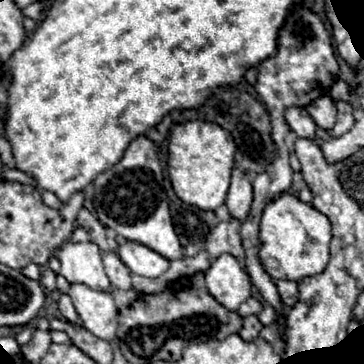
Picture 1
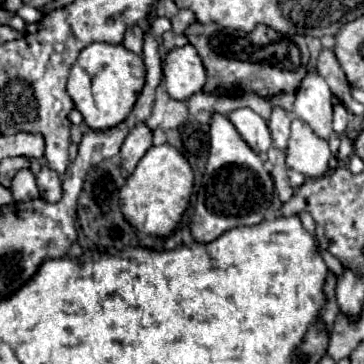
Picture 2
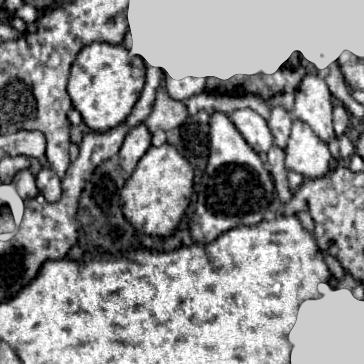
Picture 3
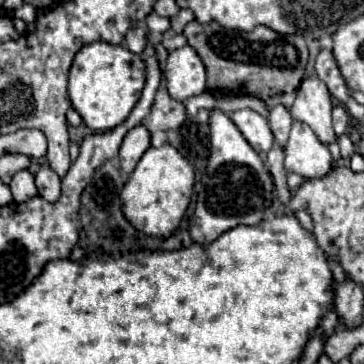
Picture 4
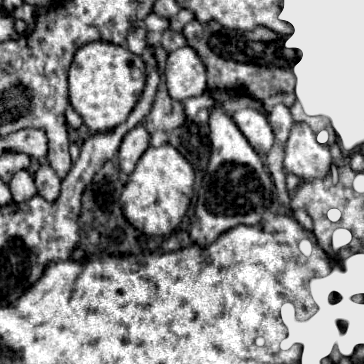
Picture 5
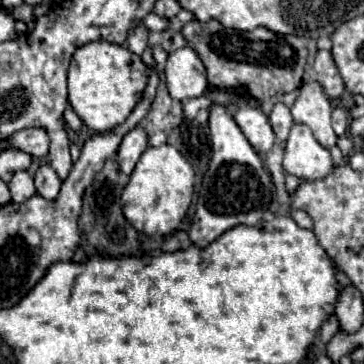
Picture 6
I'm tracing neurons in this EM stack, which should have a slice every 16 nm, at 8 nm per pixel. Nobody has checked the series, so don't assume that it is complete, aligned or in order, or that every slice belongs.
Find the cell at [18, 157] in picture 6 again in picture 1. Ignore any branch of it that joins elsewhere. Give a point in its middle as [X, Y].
[345, 122]

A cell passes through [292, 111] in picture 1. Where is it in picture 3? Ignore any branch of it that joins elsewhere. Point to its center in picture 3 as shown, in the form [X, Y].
[48, 183]

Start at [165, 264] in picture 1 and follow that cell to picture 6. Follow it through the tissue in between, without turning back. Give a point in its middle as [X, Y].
[254, 123]

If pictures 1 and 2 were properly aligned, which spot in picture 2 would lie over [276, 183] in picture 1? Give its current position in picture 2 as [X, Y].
[97, 141]

